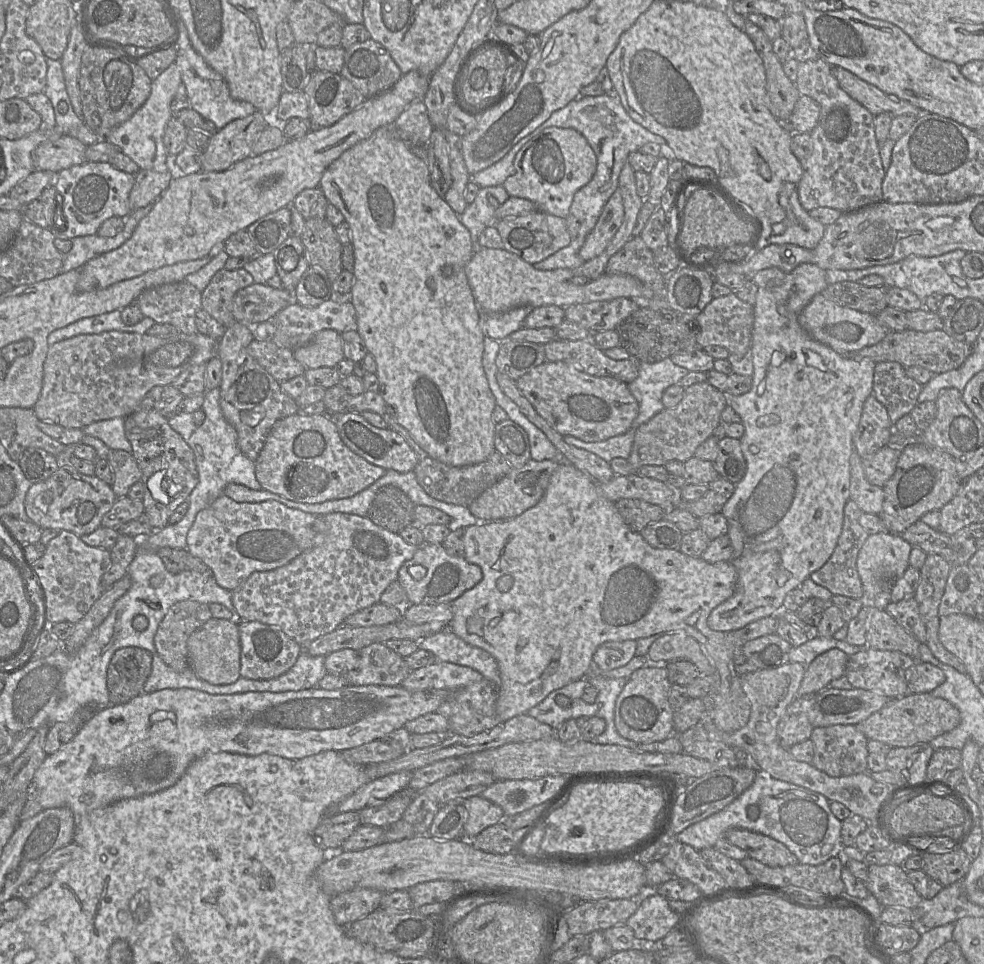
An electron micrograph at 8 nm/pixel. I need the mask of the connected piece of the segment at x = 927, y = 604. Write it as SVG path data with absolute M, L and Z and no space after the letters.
M927 554L923 567L919 570L920 581L915 592L920 617L926 628L926 645L943 664L967 674L965 665L945 649L939 639L939 604L945 591L951 564L943 557Z

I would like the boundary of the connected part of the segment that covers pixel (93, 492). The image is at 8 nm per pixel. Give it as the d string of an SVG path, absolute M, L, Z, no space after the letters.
M64 465L47 480L31 485L25 497L25 511L30 521L41 529L65 530L83 536L101 526L103 516L116 500L110 485L95 475L87 476L71 465Z

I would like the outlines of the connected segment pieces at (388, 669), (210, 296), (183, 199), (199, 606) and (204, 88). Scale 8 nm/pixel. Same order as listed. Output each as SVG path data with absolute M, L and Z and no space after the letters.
M373 643L362 649L342 649L325 657L328 674L337 674L347 681L347 685L400 686L409 676L411 669L406 659L391 650L386 643Z
M244 268L220 269L202 291L202 309L225 328L230 327L236 322L232 313L236 293L253 283L252 275Z
M412 70L389 90L364 102L329 127L311 129L301 139L286 141L281 147L258 156L249 156L238 161L229 169L220 172L199 171L183 175L174 174L168 188L153 203L150 212L143 217L131 237L115 250L103 253L86 262L79 270L78 292L105 289L117 282L128 280L166 265L206 257L217 244L224 244L234 233L247 228L260 218L285 207L292 207L295 197L305 189L318 188L325 170L345 151L367 139L378 128L394 125L400 114L411 104L423 100L430 83L430 77Z
M194 600L176 602L169 608L154 637L156 651L167 666L176 672L189 669L188 638L211 618L209 605Z
M180 23L179 37L175 46L177 50L175 63L180 68L181 80L187 89L190 107L211 120L217 129L223 128L233 120L245 118L258 111L251 103L231 97L226 81L193 48L187 29L182 23Z

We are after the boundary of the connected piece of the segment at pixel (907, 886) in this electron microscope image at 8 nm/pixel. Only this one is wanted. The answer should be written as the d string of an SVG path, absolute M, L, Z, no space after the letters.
M868 865L868 880L864 882L883 907L904 906L915 909L922 897L915 890L901 865Z

